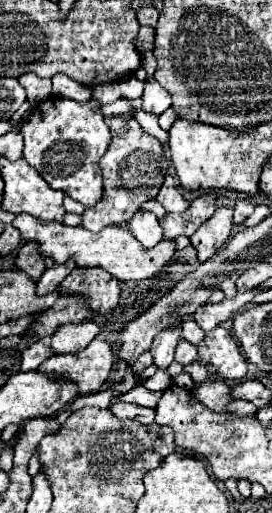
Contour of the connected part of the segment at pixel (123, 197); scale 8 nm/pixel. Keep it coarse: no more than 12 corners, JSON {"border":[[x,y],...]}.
{"border":[[131,116],[105,122],[103,198],[81,226],[125,224],[155,198],[169,166]]}

